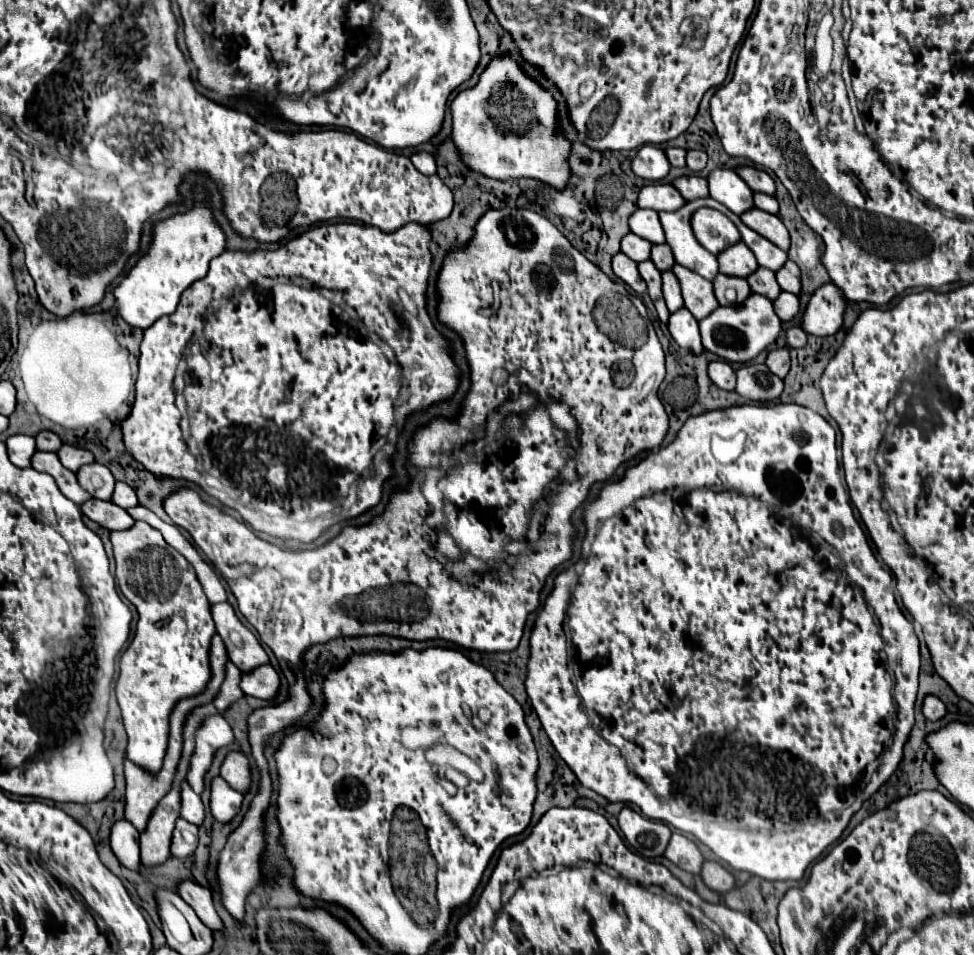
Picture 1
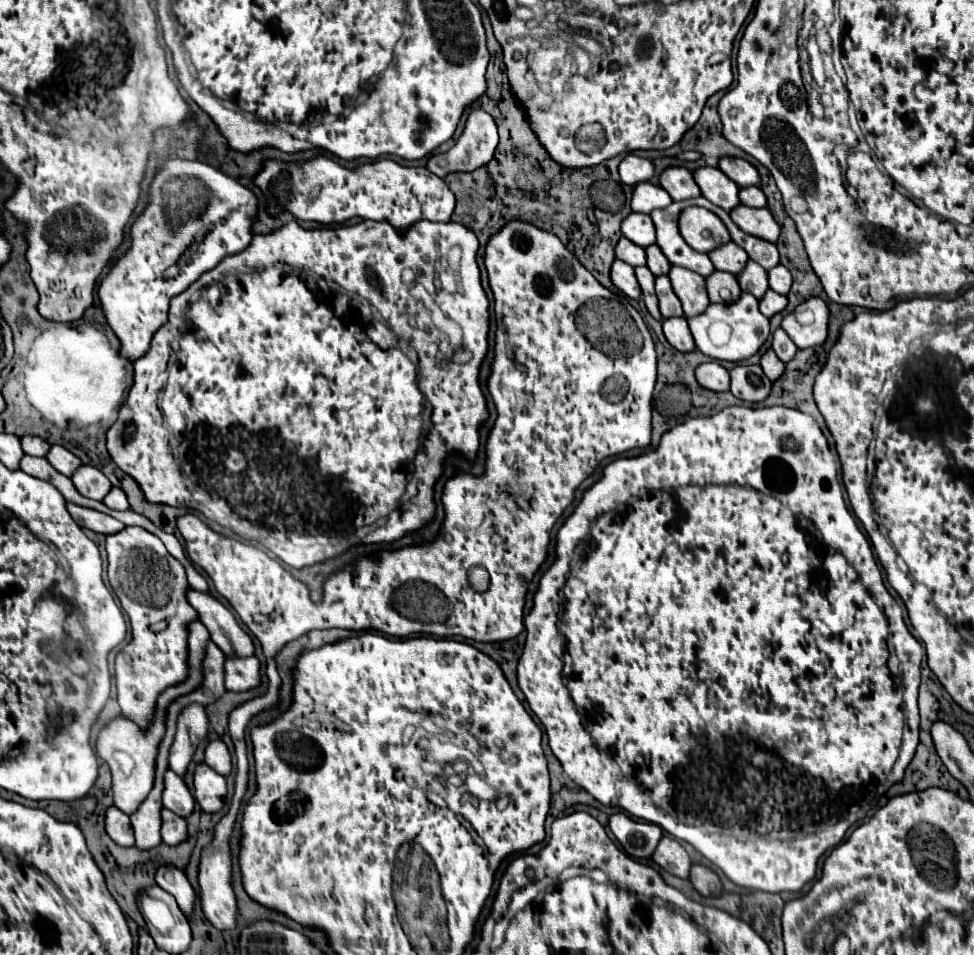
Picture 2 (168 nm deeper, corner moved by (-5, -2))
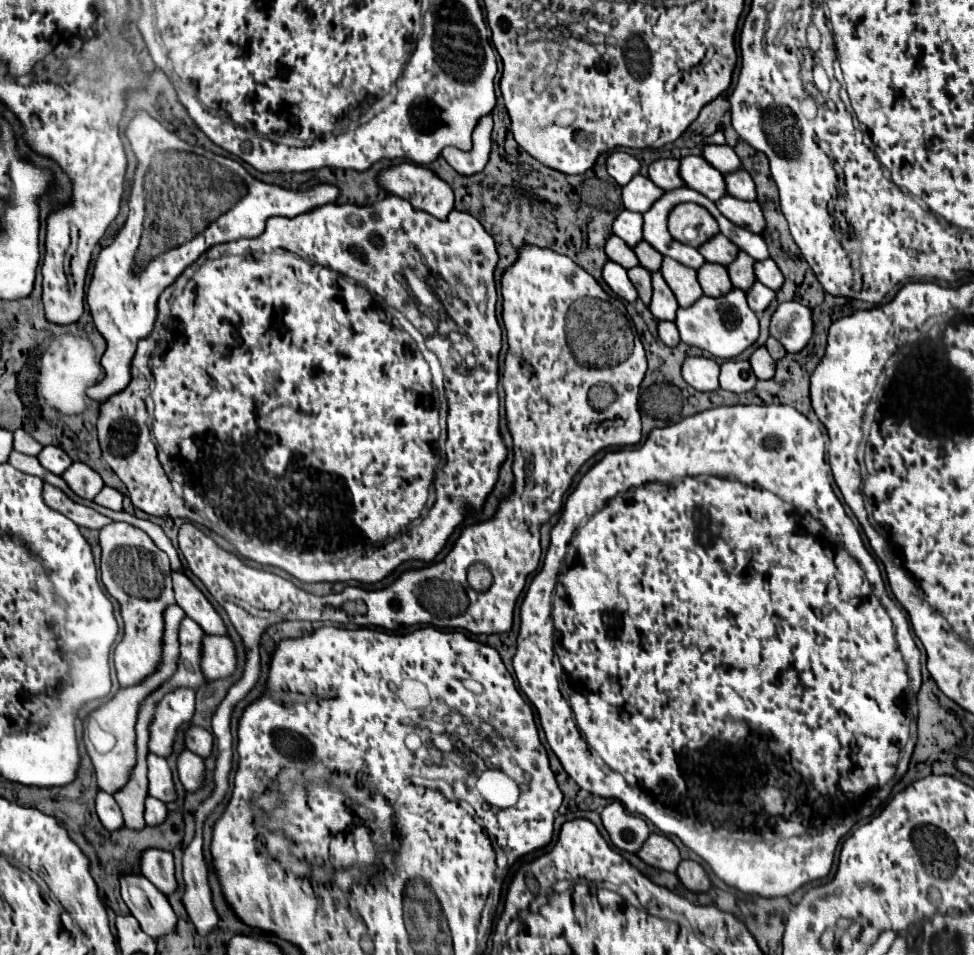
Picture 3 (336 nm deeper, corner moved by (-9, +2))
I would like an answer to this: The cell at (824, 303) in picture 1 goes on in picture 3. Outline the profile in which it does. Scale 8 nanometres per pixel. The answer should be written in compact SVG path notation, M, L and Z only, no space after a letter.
M782 302L770 318L770 336L776 338L786 352L800 352L812 338L812 310L798 302Z

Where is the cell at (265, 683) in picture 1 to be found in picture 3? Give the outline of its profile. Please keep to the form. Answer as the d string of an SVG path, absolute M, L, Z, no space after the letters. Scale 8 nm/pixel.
M204 634L202 638L202 656L200 670L206 680L216 680L230 676L236 668L236 652L234 644L228 636L212 636Z

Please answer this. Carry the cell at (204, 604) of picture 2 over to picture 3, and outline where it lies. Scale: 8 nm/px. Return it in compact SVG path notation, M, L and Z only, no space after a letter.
M172 572L172 586L174 586L176 604L184 610L188 618L192 618L204 632L226 634L222 618L216 614L206 596L188 580L188 576L184 576L182 572Z

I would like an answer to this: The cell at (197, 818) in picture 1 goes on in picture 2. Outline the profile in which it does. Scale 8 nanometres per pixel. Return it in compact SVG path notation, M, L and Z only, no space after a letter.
M172 770L166 772L166 790L164 790L164 808L172 810L174 814L188 818L194 812L196 798L186 786L186 782L174 774Z

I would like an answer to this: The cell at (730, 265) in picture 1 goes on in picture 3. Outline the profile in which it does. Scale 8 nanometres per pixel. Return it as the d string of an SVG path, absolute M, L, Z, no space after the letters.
M724 234L712 236L712 240L706 240L704 246L700 246L698 250L706 262L714 262L714 264L722 264L722 266L730 264L738 254L736 244L732 244Z

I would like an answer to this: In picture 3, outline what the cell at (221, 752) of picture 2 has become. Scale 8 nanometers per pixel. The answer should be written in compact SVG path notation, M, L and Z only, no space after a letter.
M188 726L186 728L184 746L188 750L192 750L194 754L206 758L212 752L212 744L214 744L214 738L212 738L212 734L208 730L204 730L200 726Z

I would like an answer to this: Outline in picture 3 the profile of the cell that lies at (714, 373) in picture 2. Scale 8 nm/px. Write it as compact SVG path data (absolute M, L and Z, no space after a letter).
M690 356L682 362L682 378L686 380L686 384L700 392L718 390L718 374L720 366L710 358Z

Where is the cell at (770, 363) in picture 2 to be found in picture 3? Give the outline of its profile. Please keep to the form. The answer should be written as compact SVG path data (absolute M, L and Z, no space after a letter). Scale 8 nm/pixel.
M764 346L756 348L748 362L750 362L750 368L752 368L752 372L756 374L758 380L770 380L776 372L776 362L770 358L770 354Z

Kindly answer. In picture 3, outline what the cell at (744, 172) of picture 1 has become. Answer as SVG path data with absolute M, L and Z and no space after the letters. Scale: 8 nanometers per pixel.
M704 144L702 146L702 158L714 166L718 172L734 172L736 168L740 168L740 160L736 156L736 152L732 148L724 146L716 146L716 144Z

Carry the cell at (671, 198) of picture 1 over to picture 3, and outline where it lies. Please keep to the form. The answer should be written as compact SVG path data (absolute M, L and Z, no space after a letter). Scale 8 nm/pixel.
M636 174L622 188L622 202L624 202L626 210L644 214L662 194L664 194L664 190L656 188L656 184L650 178L646 178L642 174Z

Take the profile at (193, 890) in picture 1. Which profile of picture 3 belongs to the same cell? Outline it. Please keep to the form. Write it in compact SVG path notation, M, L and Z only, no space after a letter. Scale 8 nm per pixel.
M148 848L140 854L140 872L166 896L176 890L174 858L166 850Z

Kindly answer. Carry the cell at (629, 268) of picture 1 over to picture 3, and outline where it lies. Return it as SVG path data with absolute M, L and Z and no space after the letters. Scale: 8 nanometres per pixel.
M606 262L602 268L602 278L604 282L612 288L614 294L618 294L622 300L626 302L636 302L636 288L632 288L632 282L628 280L628 274L624 268L620 268L620 264L616 262Z

